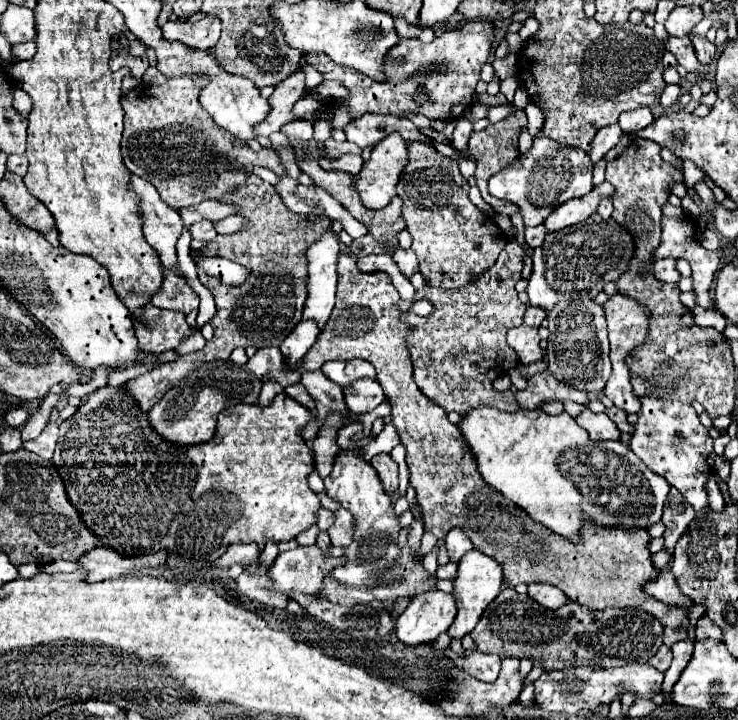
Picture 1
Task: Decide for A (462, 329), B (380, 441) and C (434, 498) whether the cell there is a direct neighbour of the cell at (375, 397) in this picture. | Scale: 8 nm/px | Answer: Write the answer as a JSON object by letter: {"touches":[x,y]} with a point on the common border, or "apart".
{"A":"apart","B":"apart","C":{"touches":[381,388]}}

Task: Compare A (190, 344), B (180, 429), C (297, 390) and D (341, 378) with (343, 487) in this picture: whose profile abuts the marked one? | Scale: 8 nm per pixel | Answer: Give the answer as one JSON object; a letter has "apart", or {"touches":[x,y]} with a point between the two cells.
{"A":"apart","B":"apart","C":"apart","D":"apart"}

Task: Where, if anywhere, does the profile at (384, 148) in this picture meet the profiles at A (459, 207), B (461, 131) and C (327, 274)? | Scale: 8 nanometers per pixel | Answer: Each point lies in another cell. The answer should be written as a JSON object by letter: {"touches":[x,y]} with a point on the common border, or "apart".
{"A":{"touches":[403,168]},"B":"apart","C":"apart"}

